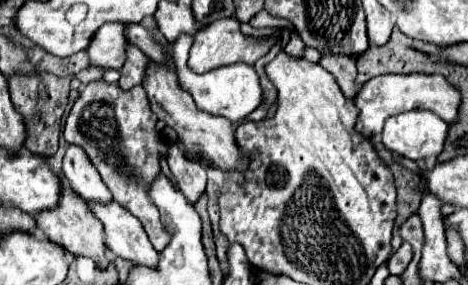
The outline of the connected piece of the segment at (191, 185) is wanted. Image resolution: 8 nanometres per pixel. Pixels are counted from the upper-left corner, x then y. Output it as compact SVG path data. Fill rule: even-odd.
M177 144L169 146L169 168L177 178L179 190L185 194L187 202L191 206L195 206L195 198L199 198L199 194L203 194L205 184L207 184L207 172L199 162L189 162L185 160L185 156L181 154L181 150L177 148Z

